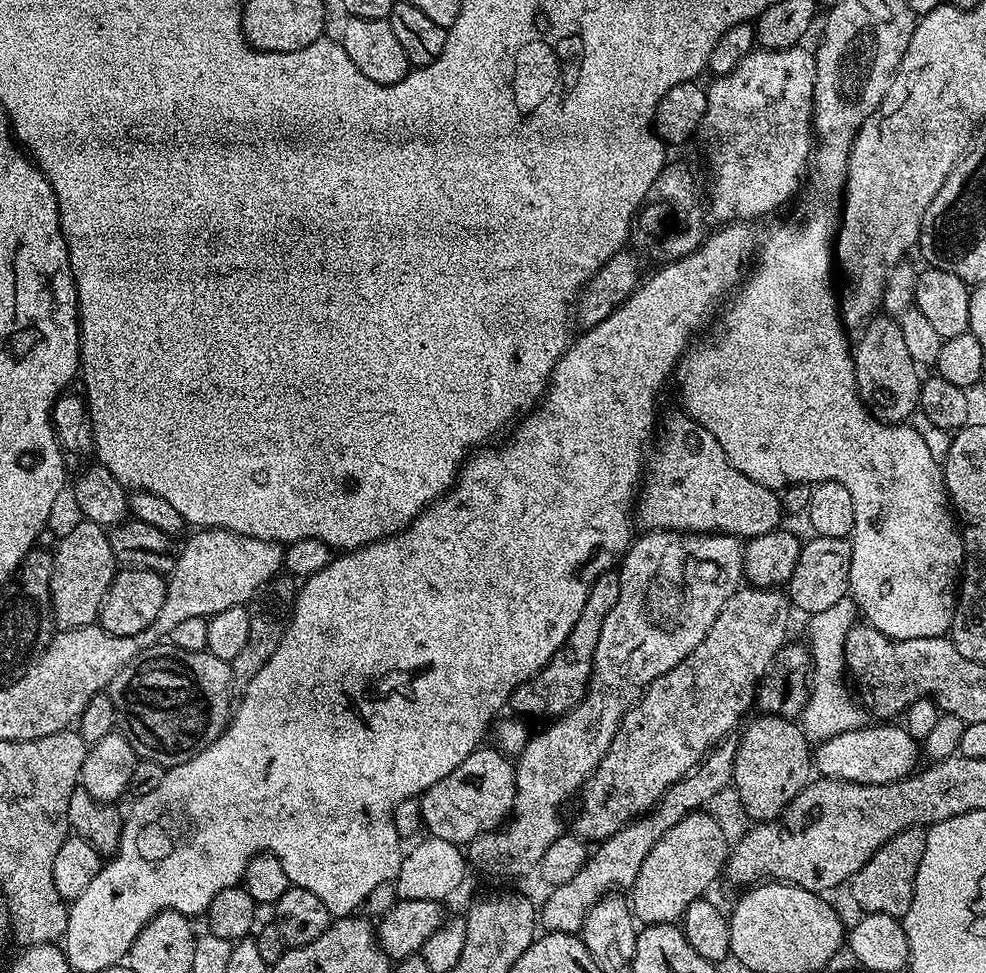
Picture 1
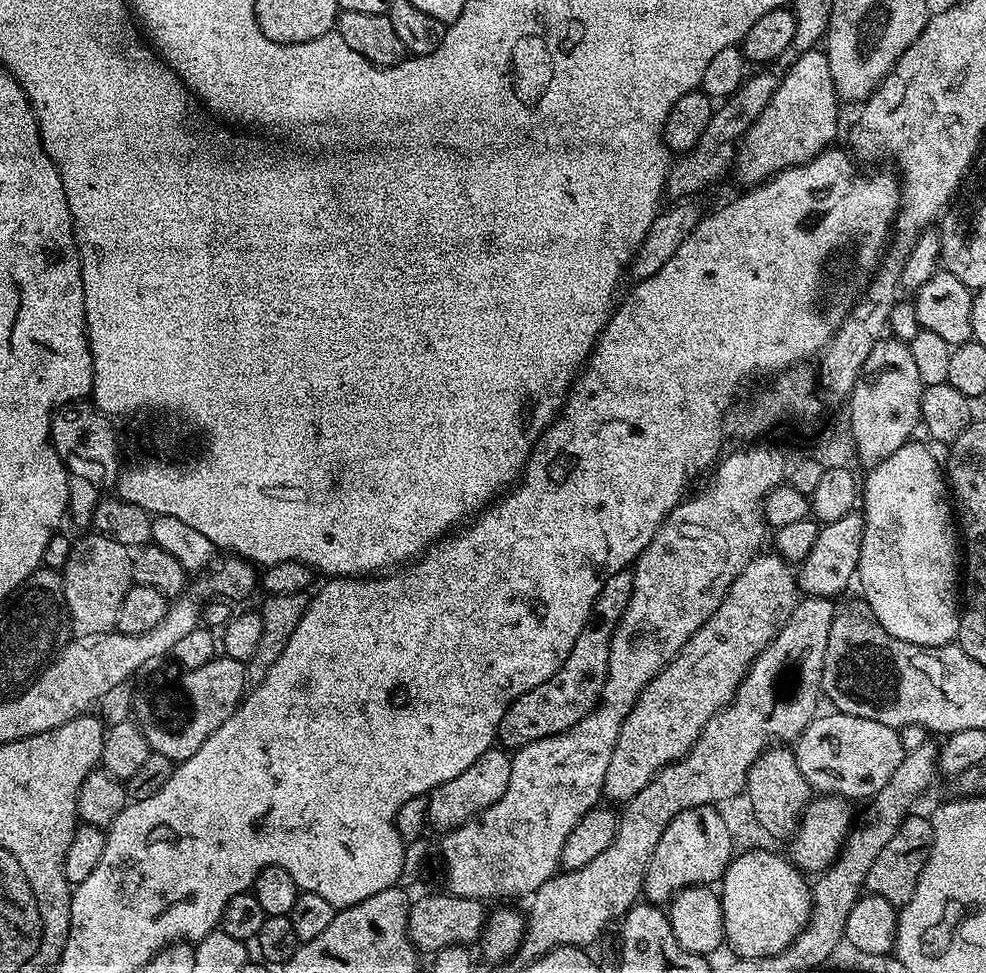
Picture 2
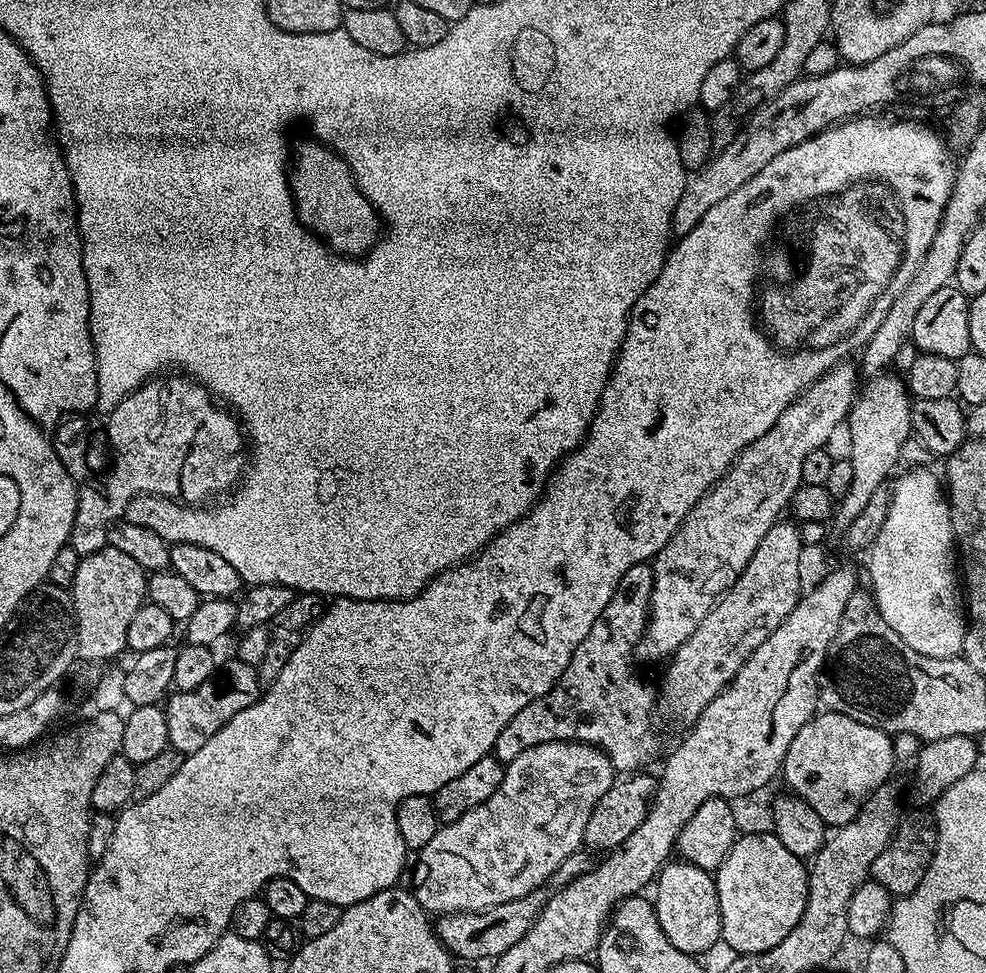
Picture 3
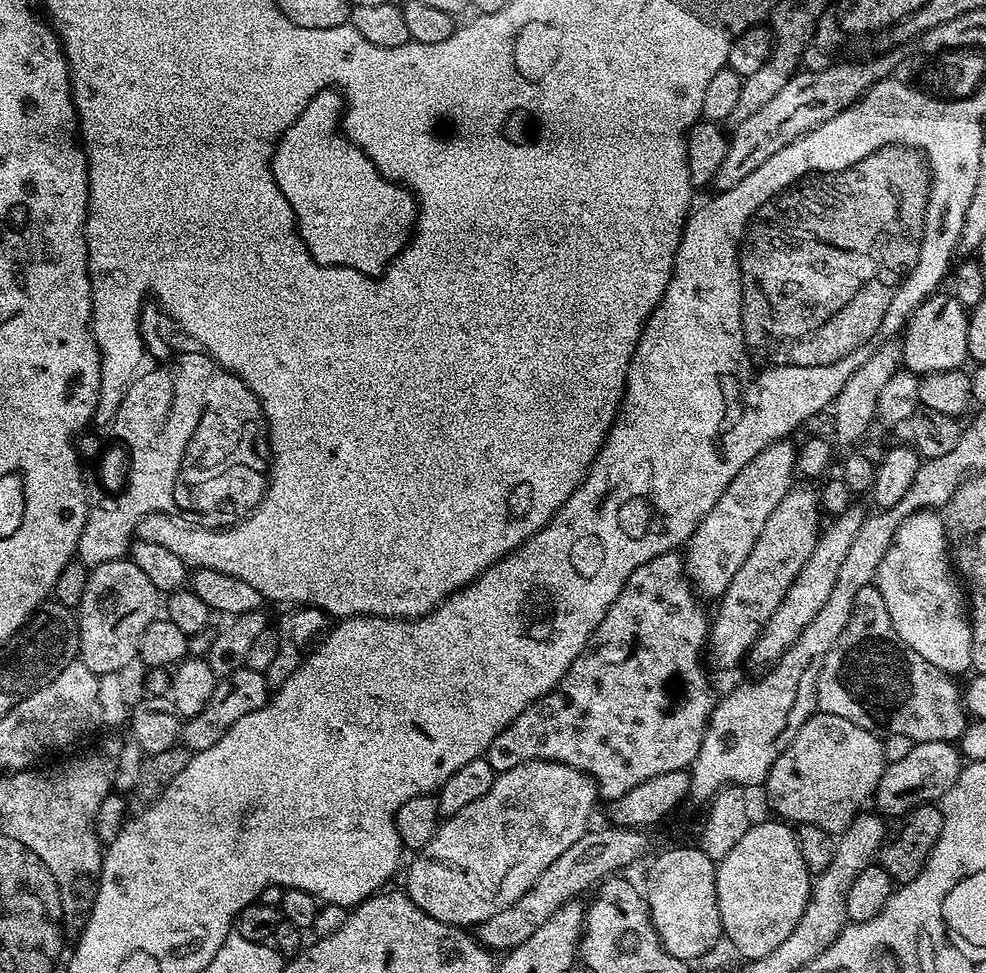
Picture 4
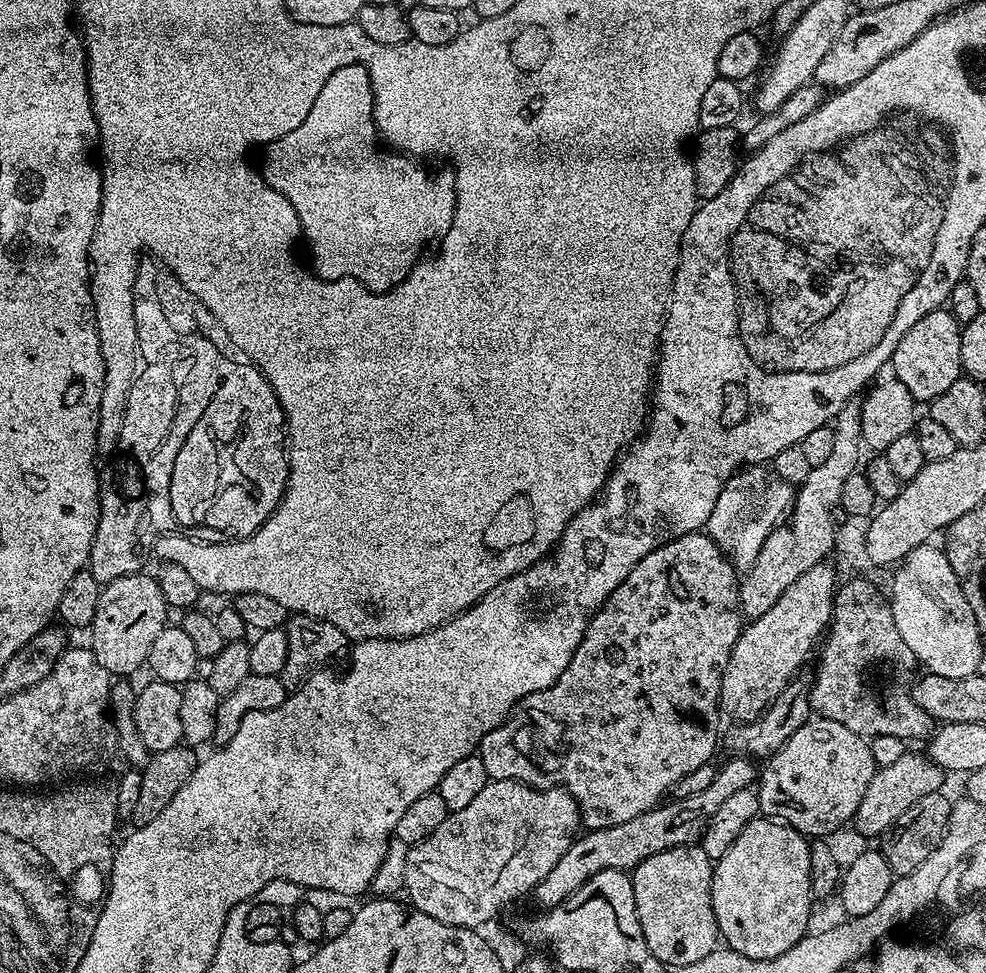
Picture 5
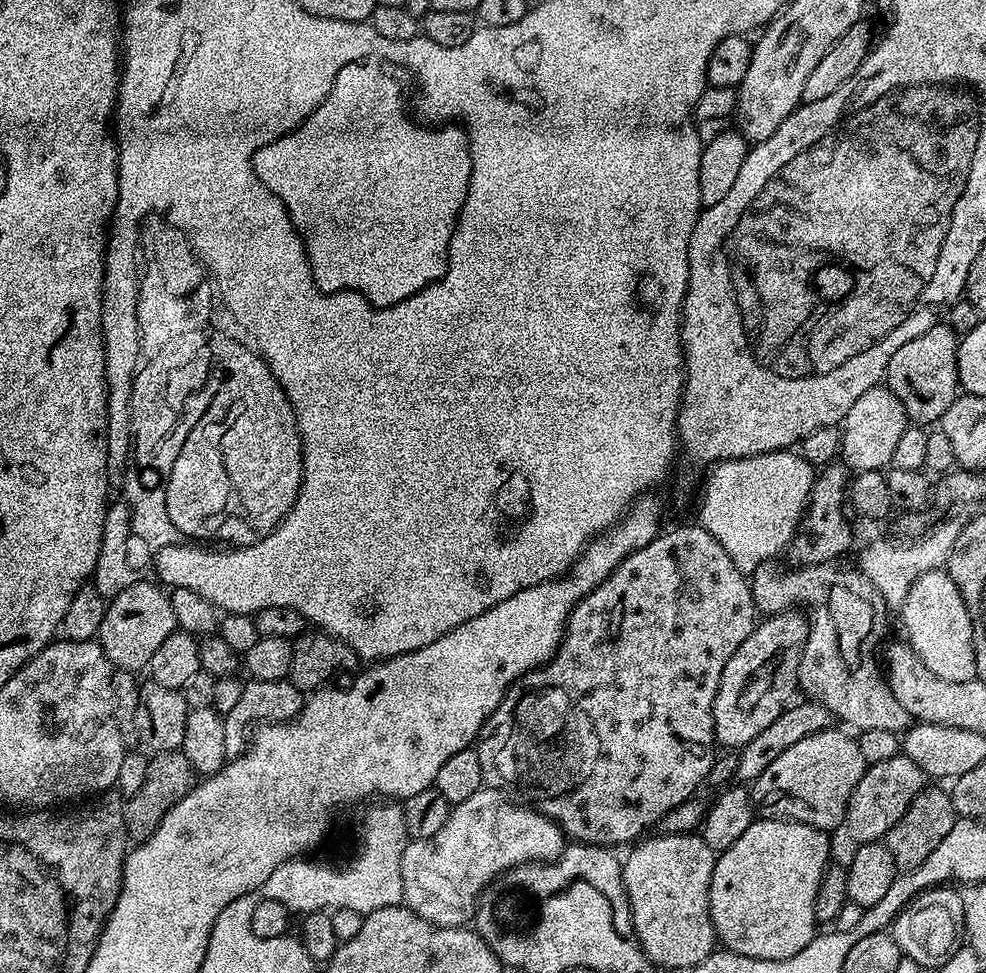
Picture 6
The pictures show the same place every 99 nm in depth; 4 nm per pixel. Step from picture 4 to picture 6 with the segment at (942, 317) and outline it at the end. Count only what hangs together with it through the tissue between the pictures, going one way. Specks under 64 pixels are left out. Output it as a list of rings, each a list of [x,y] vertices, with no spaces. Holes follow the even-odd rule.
[[[937,322],[926,334],[910,338],[906,346],[898,346],[898,351],[890,358],[886,373],[886,386],[902,402],[909,421],[920,426],[935,425],[946,414],[950,402],[958,395],[958,362],[956,346],[958,333],[947,323]]]

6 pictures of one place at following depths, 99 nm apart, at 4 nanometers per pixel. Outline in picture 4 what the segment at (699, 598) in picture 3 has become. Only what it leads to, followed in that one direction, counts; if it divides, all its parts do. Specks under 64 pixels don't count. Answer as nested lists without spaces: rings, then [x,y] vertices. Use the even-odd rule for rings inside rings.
[[[787,439],[777,440],[775,444],[766,446],[766,450],[754,454],[754,458],[750,458],[750,462],[746,462],[742,470],[738,470],[734,482],[730,482],[722,498],[714,502],[714,510],[710,510],[710,514],[706,514],[702,522],[698,522],[694,534],[688,539],[686,545],[688,553],[685,551],[682,556],[684,570],[691,587],[701,597],[719,598],[724,595],[726,586],[730,586],[730,578],[734,578],[742,562],[750,558],[750,550],[754,550],[754,542],[758,542],[758,534],[762,534],[762,526],[766,526],[766,518],[770,518],[774,506],[778,506],[778,502],[782,502],[782,498],[786,498],[788,491],[794,487],[792,476],[794,477],[796,472],[796,448],[788,443]]]

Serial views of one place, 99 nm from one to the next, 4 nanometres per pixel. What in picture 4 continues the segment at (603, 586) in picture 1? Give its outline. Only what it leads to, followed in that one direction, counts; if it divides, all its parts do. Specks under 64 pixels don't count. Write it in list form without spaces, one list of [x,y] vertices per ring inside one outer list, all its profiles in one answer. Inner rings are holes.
[[[679,551],[658,554],[658,558],[650,558],[650,562],[638,566],[626,578],[618,598],[606,610],[606,618],[598,622],[594,634],[590,634],[590,642],[586,642],[582,654],[574,658],[570,670],[566,670],[556,687],[526,706],[490,742],[486,759],[493,770],[499,774],[531,760],[553,760],[585,772],[596,784],[599,795],[611,802],[655,775],[687,769],[702,744],[704,728],[714,707],[709,669],[702,659],[710,616],[704,613],[700,603],[701,597],[690,587]]]

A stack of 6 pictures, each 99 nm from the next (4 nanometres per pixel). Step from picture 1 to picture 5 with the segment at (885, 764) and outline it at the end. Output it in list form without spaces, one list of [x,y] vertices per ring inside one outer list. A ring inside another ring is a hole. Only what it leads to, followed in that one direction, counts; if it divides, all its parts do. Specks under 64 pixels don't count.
[[[821,716],[809,718],[804,725],[783,744],[772,756],[767,757],[765,766],[758,776],[756,793],[760,799],[760,810],[765,817],[789,824],[809,838],[828,838],[844,823],[851,821],[858,810],[858,802],[866,795],[866,786],[870,786],[870,778],[874,778],[877,767],[874,754],[870,754],[870,746],[865,737],[854,734],[842,722],[834,722]]]

